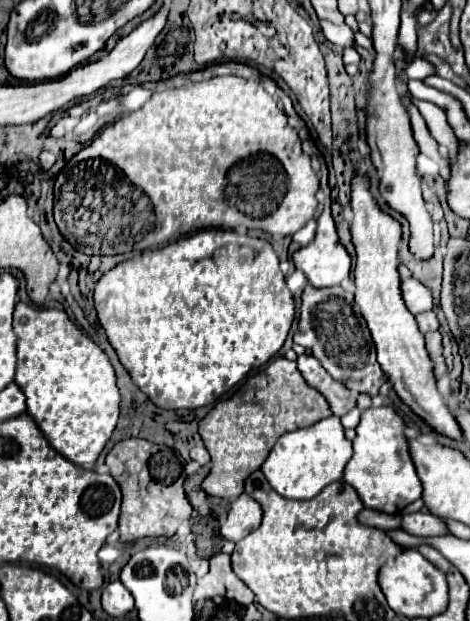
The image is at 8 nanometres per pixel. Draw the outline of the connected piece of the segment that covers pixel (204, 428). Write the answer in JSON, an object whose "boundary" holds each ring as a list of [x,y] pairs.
{"boundary":[[[276,357],[264,371],[252,375],[230,399],[218,401],[198,423],[198,433],[212,457],[212,469],[202,481],[202,489],[212,497],[238,497],[244,479],[254,469],[260,469],[280,435],[310,427],[330,415],[328,401],[316,389],[308,387],[296,363],[286,357]]]}

